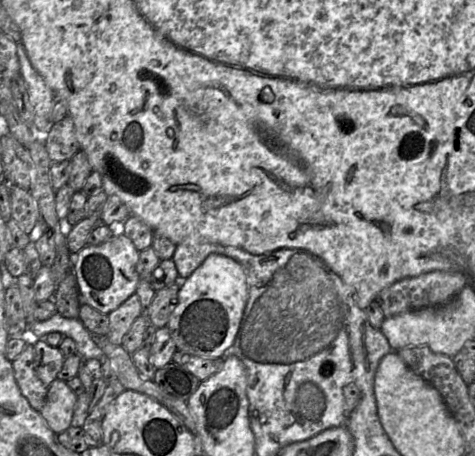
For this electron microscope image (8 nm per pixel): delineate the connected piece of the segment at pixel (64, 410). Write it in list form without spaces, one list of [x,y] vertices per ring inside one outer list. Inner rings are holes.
[[[55,379],[48,387],[46,401],[39,411],[46,425],[56,435],[71,426],[77,396],[66,381]]]

